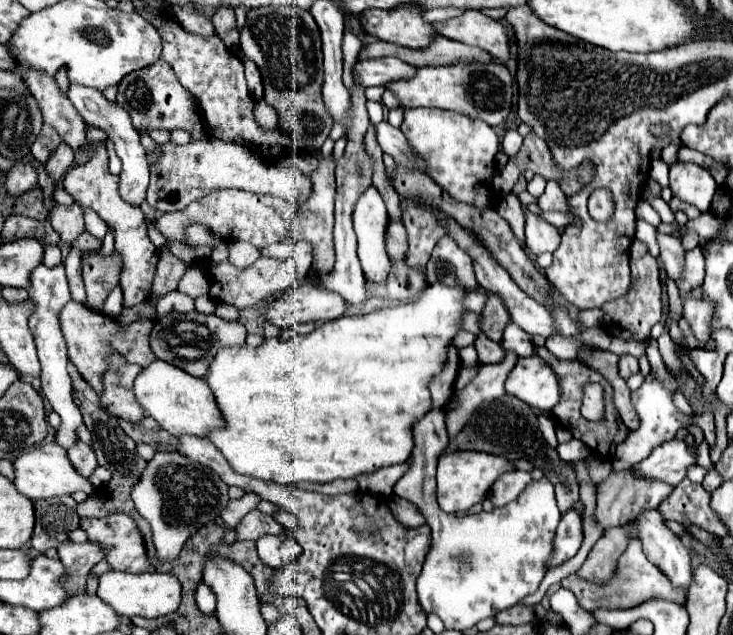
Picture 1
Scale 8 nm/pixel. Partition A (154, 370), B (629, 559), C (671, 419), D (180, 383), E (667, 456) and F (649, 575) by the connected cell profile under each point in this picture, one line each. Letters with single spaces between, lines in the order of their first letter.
A D
B F
C
E

